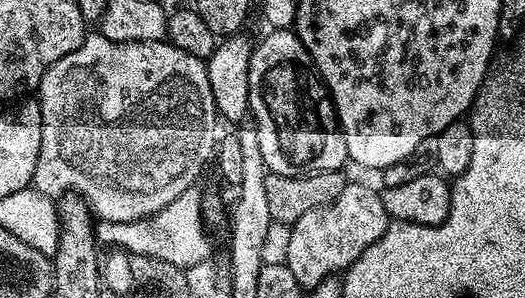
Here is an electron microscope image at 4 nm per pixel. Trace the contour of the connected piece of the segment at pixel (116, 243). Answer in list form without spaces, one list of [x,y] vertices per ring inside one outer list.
[[[193,186],[177,197],[164,211],[134,222],[104,222],[96,226],[98,240],[107,246],[128,250],[132,254],[148,255],[154,259],[163,259],[182,269],[190,268],[211,257],[210,240],[204,230],[205,219],[202,217],[203,191]]]

